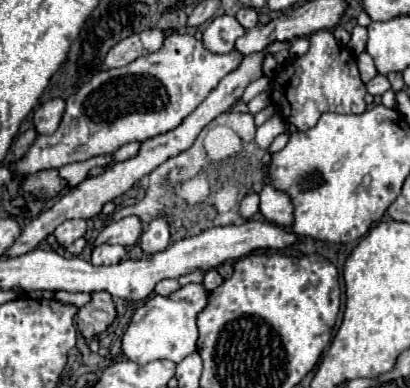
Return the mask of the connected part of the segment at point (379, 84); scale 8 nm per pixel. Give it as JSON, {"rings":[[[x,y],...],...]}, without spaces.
{"rings":[[[378,75],[366,83],[366,89],[370,95],[384,95],[390,89],[390,81],[384,75]]]}

